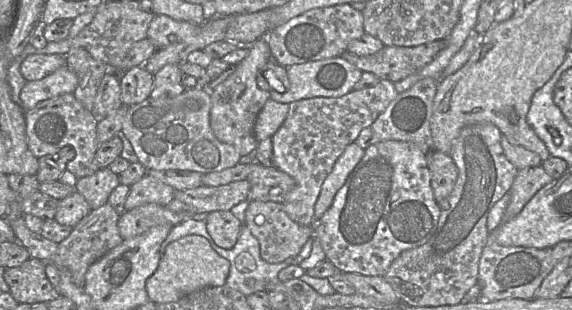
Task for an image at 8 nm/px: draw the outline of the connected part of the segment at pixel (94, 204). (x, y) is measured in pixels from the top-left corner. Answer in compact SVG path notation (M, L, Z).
M106 167L90 176L77 179L75 191L80 193L94 210L108 202L111 192L119 184L119 175Z

